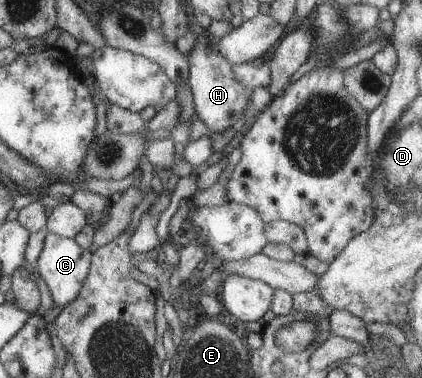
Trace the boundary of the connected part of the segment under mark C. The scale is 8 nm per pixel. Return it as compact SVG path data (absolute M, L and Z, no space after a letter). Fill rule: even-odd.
M46 233L42 249L34 262L40 278L46 283L50 298L58 308L72 302L82 288L82 283L89 271L91 252L80 248L73 238Z

